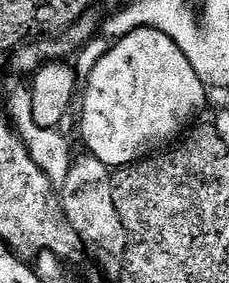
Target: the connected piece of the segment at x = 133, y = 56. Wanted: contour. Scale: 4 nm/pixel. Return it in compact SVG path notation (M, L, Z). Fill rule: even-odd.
M137 29L116 40L110 47L112 49L92 67L87 86L84 89L82 86L81 133L83 131L86 152L90 156L101 159L101 163L106 165L122 167L178 142L188 132L192 124L190 121L206 107L209 89L181 47L161 30Z

